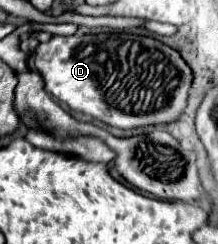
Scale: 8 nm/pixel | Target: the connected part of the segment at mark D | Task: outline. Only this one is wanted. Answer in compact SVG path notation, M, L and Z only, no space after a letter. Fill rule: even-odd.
M127 32L53 36L49 42L37 46L35 66L43 74L47 92L53 94L55 100L115 128L143 128L157 124L165 126L177 122L185 110L187 96L193 86L193 70L177 50L155 38Z

